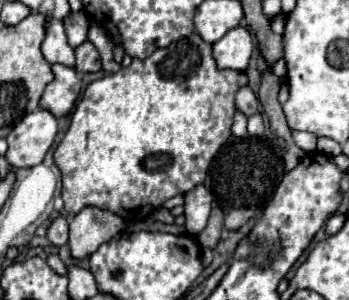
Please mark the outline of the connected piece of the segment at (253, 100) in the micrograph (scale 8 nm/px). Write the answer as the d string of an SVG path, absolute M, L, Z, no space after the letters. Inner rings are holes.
M248 86L240 88L240 92L236 94L236 110L242 112L244 116L254 116L260 110L258 98L254 96L254 92Z

